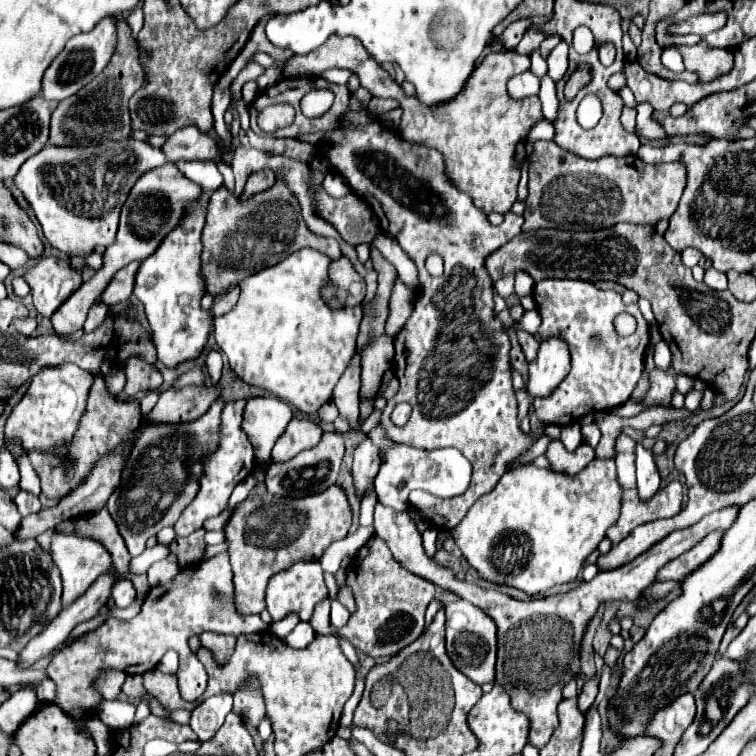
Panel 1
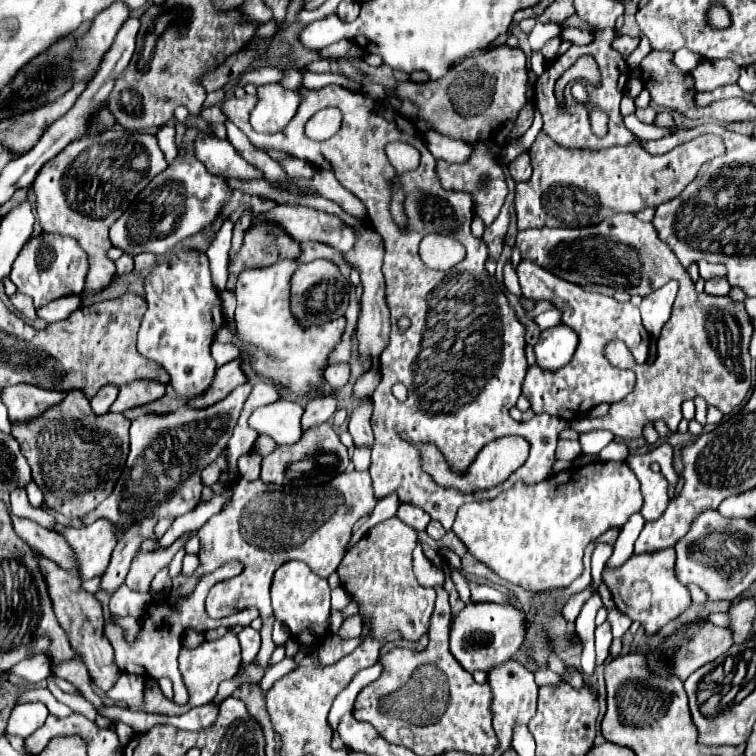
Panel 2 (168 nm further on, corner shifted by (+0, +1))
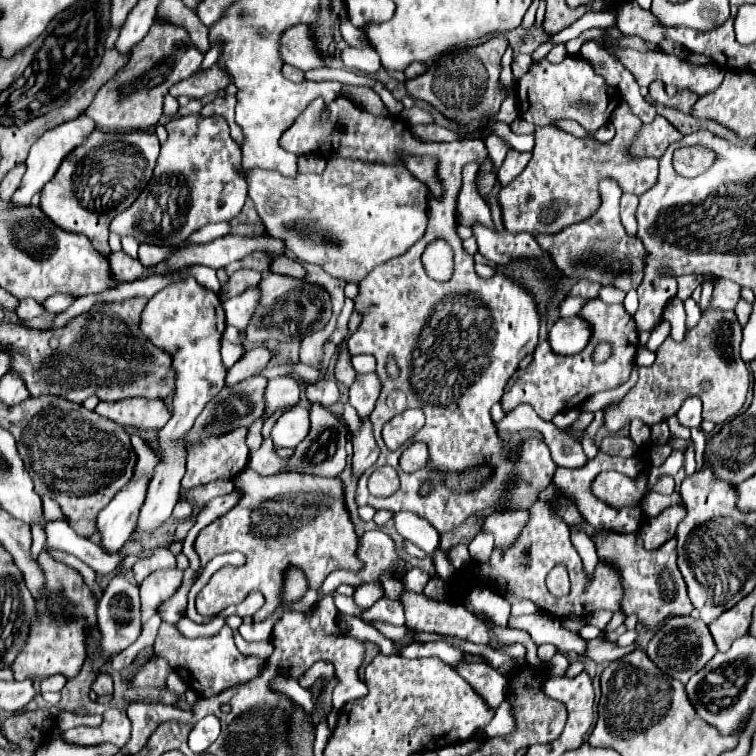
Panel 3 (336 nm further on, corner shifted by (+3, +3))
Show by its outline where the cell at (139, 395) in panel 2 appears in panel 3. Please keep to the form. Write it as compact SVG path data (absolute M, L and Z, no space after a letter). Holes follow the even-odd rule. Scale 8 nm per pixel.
M126 398L114 404L100 402L96 412L120 426L134 426L138 430L160 430L170 420L162 398Z

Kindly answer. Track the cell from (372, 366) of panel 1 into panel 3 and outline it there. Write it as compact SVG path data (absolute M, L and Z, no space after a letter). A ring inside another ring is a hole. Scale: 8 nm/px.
M330 158L322 174L302 174L298 180L290 180L274 170L240 170L248 180L248 196L254 200L258 216L266 230L282 238L286 248L292 250L298 260L318 264L334 278L360 284L376 266L388 262L394 256L408 252L408 248L426 230L426 184L420 182L406 166L400 164L366 164L346 158Z

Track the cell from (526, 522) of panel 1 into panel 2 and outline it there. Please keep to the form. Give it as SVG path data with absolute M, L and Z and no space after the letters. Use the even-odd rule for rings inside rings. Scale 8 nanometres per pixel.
M595 462L583 468L569 468L553 474L545 482L527 486L517 482L493 500L469 502L457 512L453 532L463 540L469 552L487 564L503 580L517 584L525 590L555 590L569 586L583 572L583 550L589 542L597 540L611 528L621 528L631 514L643 506L643 494L637 476L625 462Z

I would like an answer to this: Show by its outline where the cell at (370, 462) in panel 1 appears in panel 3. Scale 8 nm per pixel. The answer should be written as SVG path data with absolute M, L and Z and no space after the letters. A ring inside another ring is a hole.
M358 374L356 382L350 386L350 404L356 408L360 420L366 420L366 416L372 414L380 388L380 380L374 374Z

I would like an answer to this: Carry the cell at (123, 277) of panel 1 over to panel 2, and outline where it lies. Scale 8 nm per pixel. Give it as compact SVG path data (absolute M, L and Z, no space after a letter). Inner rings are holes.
M143 252L143 254L137 254L137 256L135 256L135 270L143 270L143 268L151 268L153 264L157 264L157 256L155 256L155 254Z

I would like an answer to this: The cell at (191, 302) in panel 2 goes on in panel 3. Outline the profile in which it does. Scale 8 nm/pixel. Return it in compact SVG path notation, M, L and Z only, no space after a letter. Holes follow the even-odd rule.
M192 276L168 284L164 290L156 292L148 300L142 312L142 322L140 322L142 334L156 348L162 348L172 358L172 366L176 370L176 390L172 402L174 404L172 418L158 432L162 462L156 468L156 474L148 486L146 500L140 508L134 528L134 532L138 534L152 534L156 528L160 528L172 516L172 510L178 502L180 480L184 476L184 464L186 464L186 448L182 438L190 430L190 424L194 424L202 408L208 404L208 400L212 400L224 388L226 366L220 360L220 340L224 328L226 320L220 296L198 284L196 278Z

